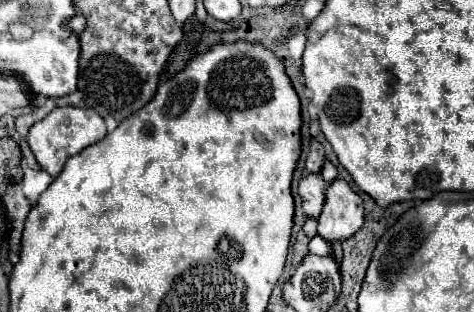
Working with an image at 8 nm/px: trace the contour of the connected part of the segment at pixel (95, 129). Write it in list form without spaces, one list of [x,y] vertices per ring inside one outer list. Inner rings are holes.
[[[57,107],[53,109],[43,121],[35,123],[29,131],[29,147],[43,171],[47,171],[51,177],[57,177],[65,165],[65,161],[79,153],[81,149],[89,147],[91,143],[101,141],[107,135],[105,121],[95,113],[95,109],[81,109],[81,107]]]

